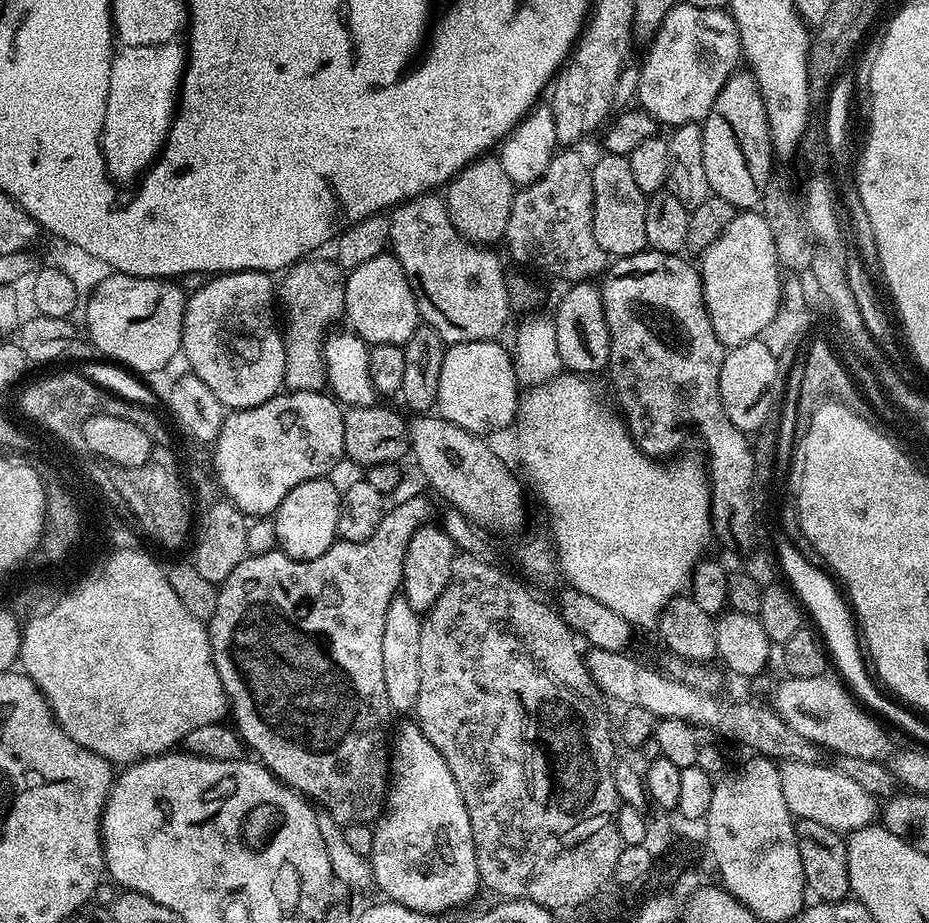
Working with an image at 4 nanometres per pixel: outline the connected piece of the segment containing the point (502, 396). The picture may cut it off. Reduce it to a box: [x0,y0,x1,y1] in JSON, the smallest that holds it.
[435,340,521,437]

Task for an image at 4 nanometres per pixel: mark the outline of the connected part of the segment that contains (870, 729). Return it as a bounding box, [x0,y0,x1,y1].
[771,674,894,761]

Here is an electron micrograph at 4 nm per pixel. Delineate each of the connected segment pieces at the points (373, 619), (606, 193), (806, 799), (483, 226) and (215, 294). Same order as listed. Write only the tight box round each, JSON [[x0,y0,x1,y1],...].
[[206,496,432,824],[591,155,649,258],[779,760,878,834],[446,154,518,246],[180,272,286,409]]

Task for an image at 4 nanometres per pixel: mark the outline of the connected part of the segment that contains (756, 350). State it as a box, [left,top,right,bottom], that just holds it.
[720,339,782,434]

